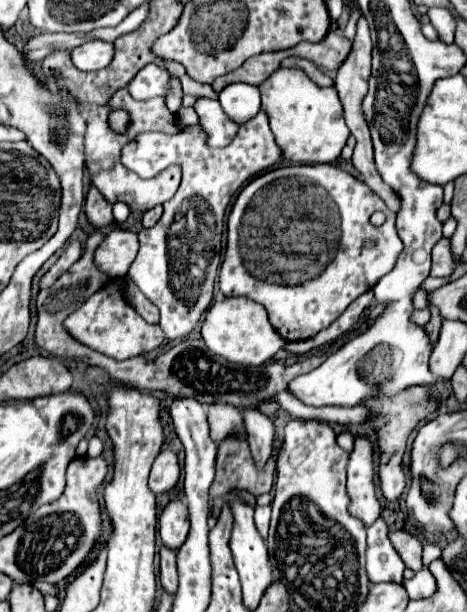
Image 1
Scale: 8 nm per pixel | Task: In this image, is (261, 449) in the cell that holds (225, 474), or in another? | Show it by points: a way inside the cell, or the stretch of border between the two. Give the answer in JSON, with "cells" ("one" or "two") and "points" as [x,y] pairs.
{"cells":"two","points":[[247,440],[254,463],[259,470],[262,470],[272,458],[273,444],[276,437]]}

